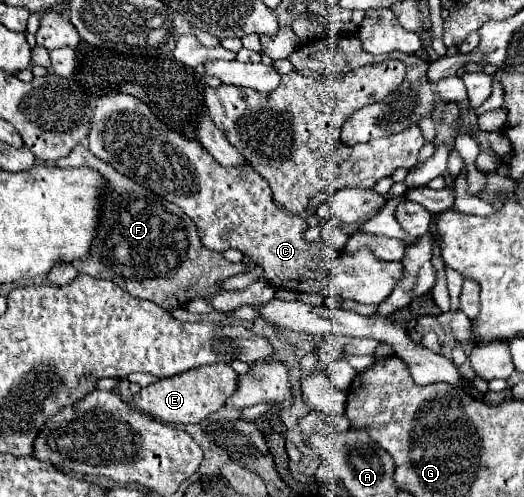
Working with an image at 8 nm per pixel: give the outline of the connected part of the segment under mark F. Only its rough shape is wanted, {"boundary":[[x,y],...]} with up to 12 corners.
{"boundary":[[84,144],[56,166],[106,180],[80,274],[164,310],[244,272],[180,208]]}

